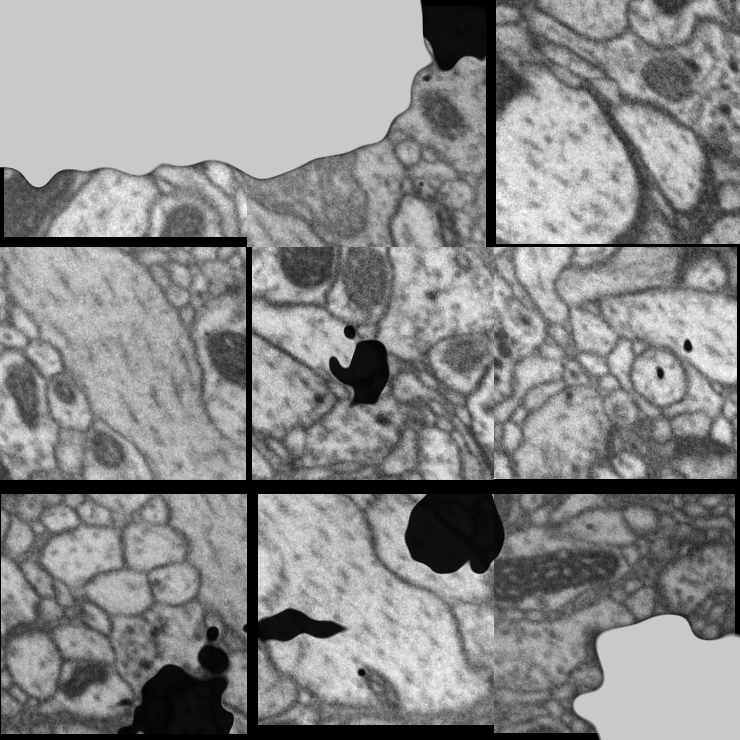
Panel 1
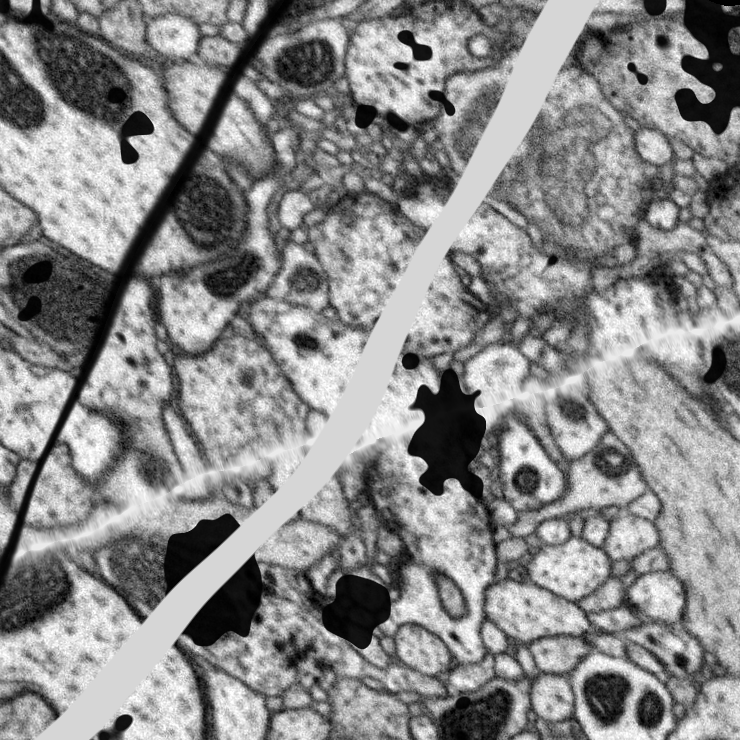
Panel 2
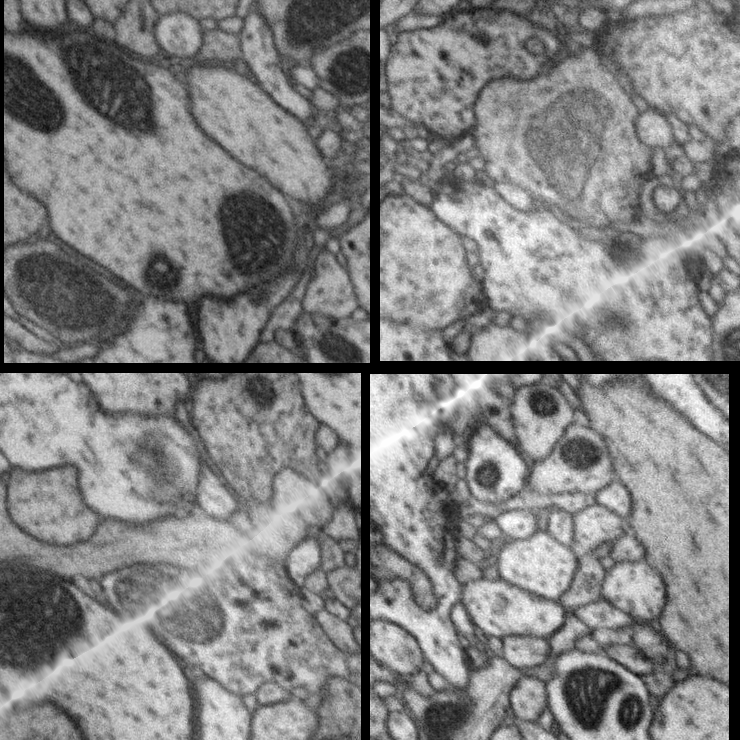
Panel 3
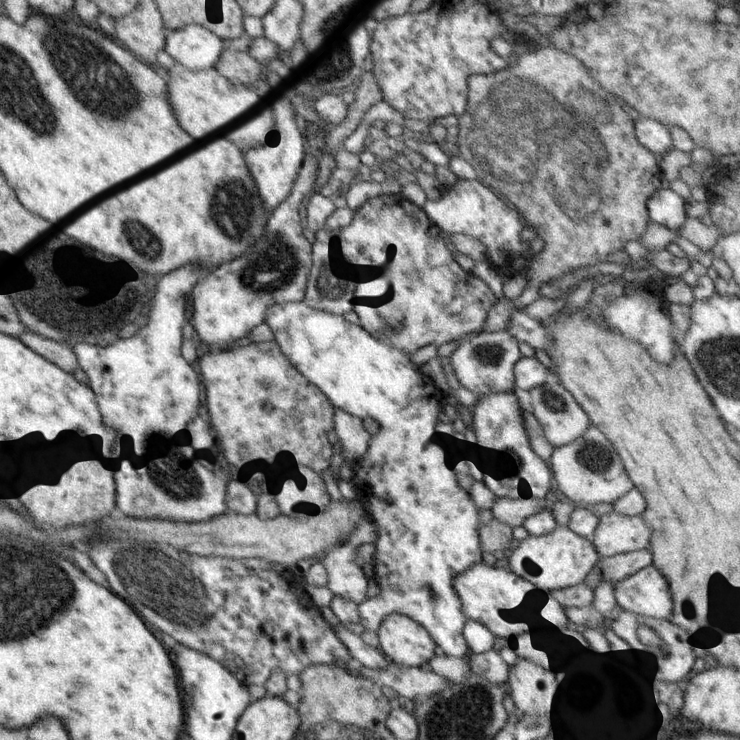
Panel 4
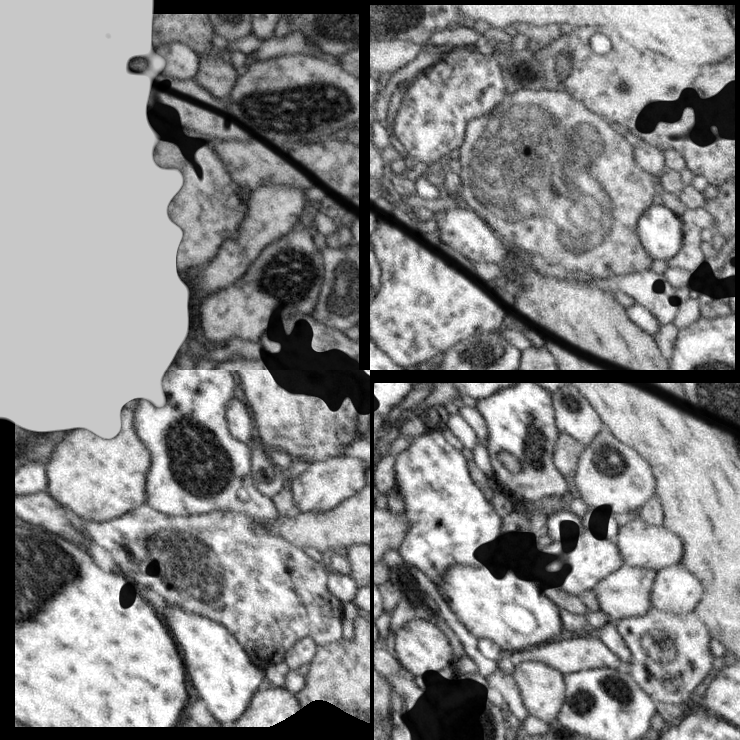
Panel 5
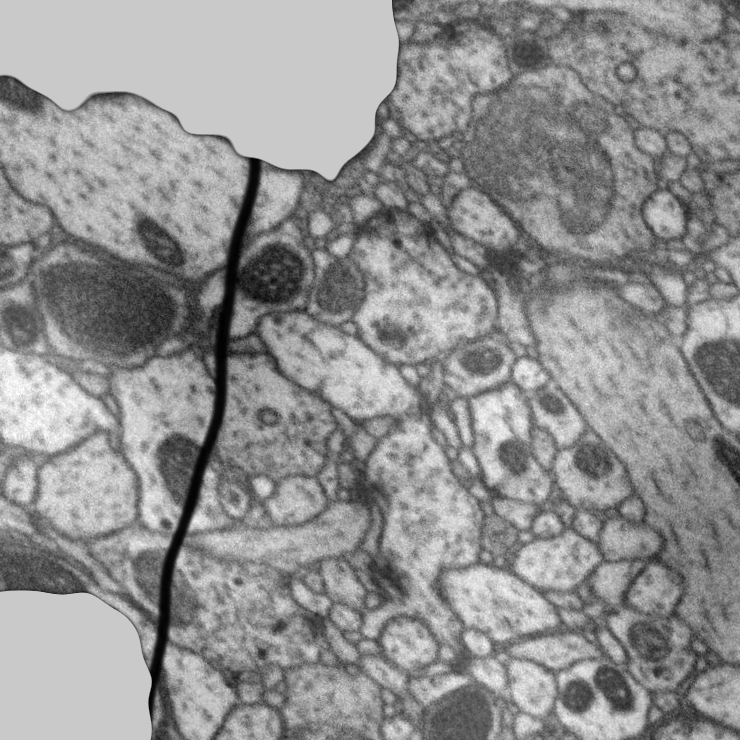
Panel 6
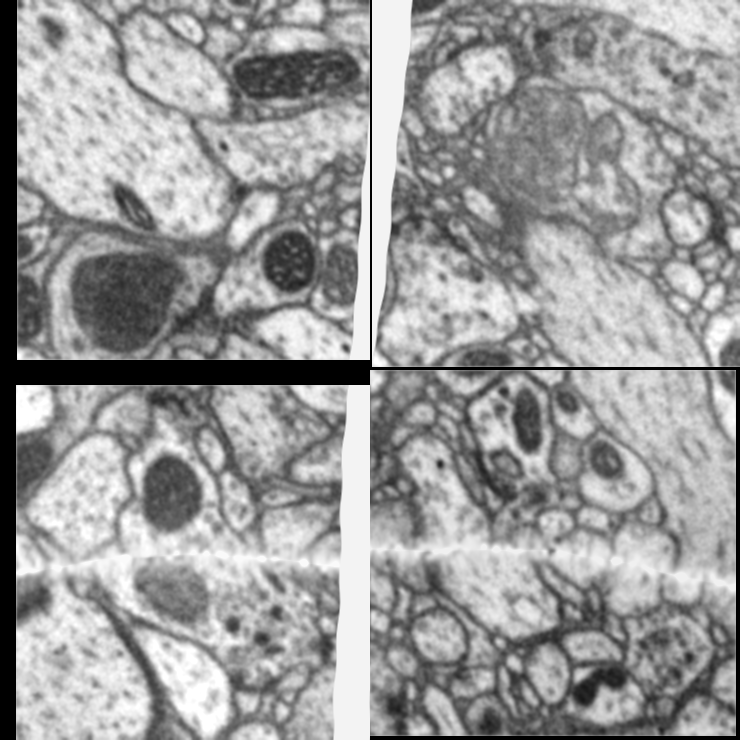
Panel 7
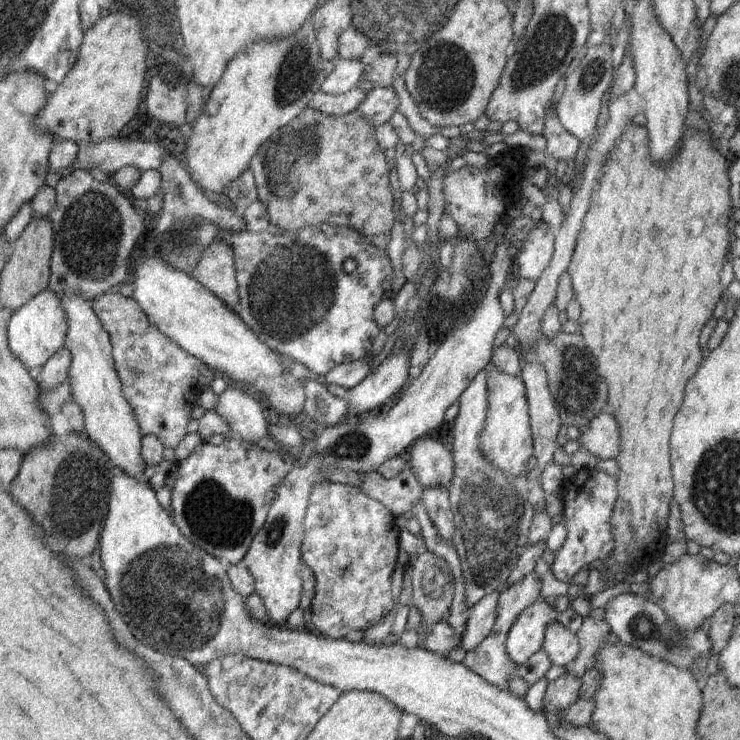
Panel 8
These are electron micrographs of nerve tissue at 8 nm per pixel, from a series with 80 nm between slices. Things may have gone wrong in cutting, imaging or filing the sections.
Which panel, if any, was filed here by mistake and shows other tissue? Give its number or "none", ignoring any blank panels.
8

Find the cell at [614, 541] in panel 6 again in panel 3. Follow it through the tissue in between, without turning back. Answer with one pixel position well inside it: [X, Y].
[595, 525]

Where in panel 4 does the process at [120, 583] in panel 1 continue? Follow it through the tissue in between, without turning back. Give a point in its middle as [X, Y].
[615, 568]

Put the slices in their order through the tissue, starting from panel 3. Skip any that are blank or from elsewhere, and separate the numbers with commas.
3, 2, 4, 6, 5, 7, 1

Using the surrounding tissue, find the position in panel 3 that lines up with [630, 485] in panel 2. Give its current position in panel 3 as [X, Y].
[605, 480]

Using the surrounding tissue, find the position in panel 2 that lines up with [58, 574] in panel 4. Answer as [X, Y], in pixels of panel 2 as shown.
[47, 562]

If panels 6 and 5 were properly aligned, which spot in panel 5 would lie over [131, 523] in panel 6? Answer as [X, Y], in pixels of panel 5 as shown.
[134, 504]

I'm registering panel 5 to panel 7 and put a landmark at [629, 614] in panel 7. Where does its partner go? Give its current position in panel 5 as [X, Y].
[623, 621]

